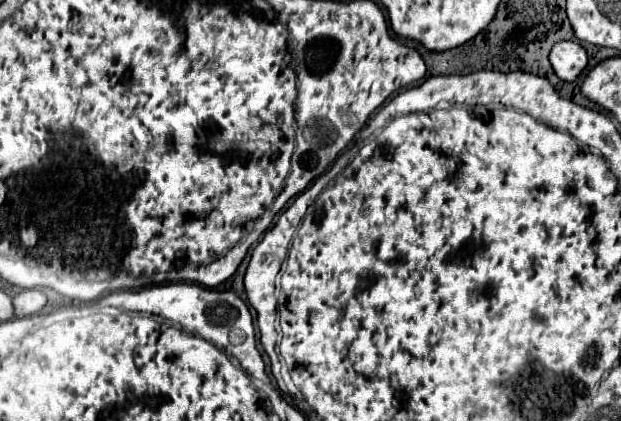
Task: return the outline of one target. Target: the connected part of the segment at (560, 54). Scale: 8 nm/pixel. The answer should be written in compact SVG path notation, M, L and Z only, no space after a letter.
M558 42L550 52L550 62L556 76L564 82L574 82L588 66L586 50L578 42Z

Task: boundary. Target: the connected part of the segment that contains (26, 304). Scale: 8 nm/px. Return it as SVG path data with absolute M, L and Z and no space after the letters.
M22 290L16 298L14 298L14 310L18 318L24 316L32 316L38 314L44 306L46 306L48 298L42 290Z

